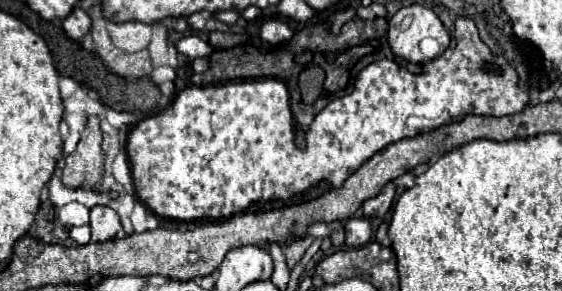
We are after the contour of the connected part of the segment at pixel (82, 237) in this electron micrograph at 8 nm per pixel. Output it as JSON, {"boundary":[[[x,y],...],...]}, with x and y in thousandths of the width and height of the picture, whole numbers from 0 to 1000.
{"boundary":[[[160,777],[128,784],[128,790],[125,790],[125,818],[128,818],[135,838],[142,838],[142,845],[157,838],[157,832],[160,832]]]}

